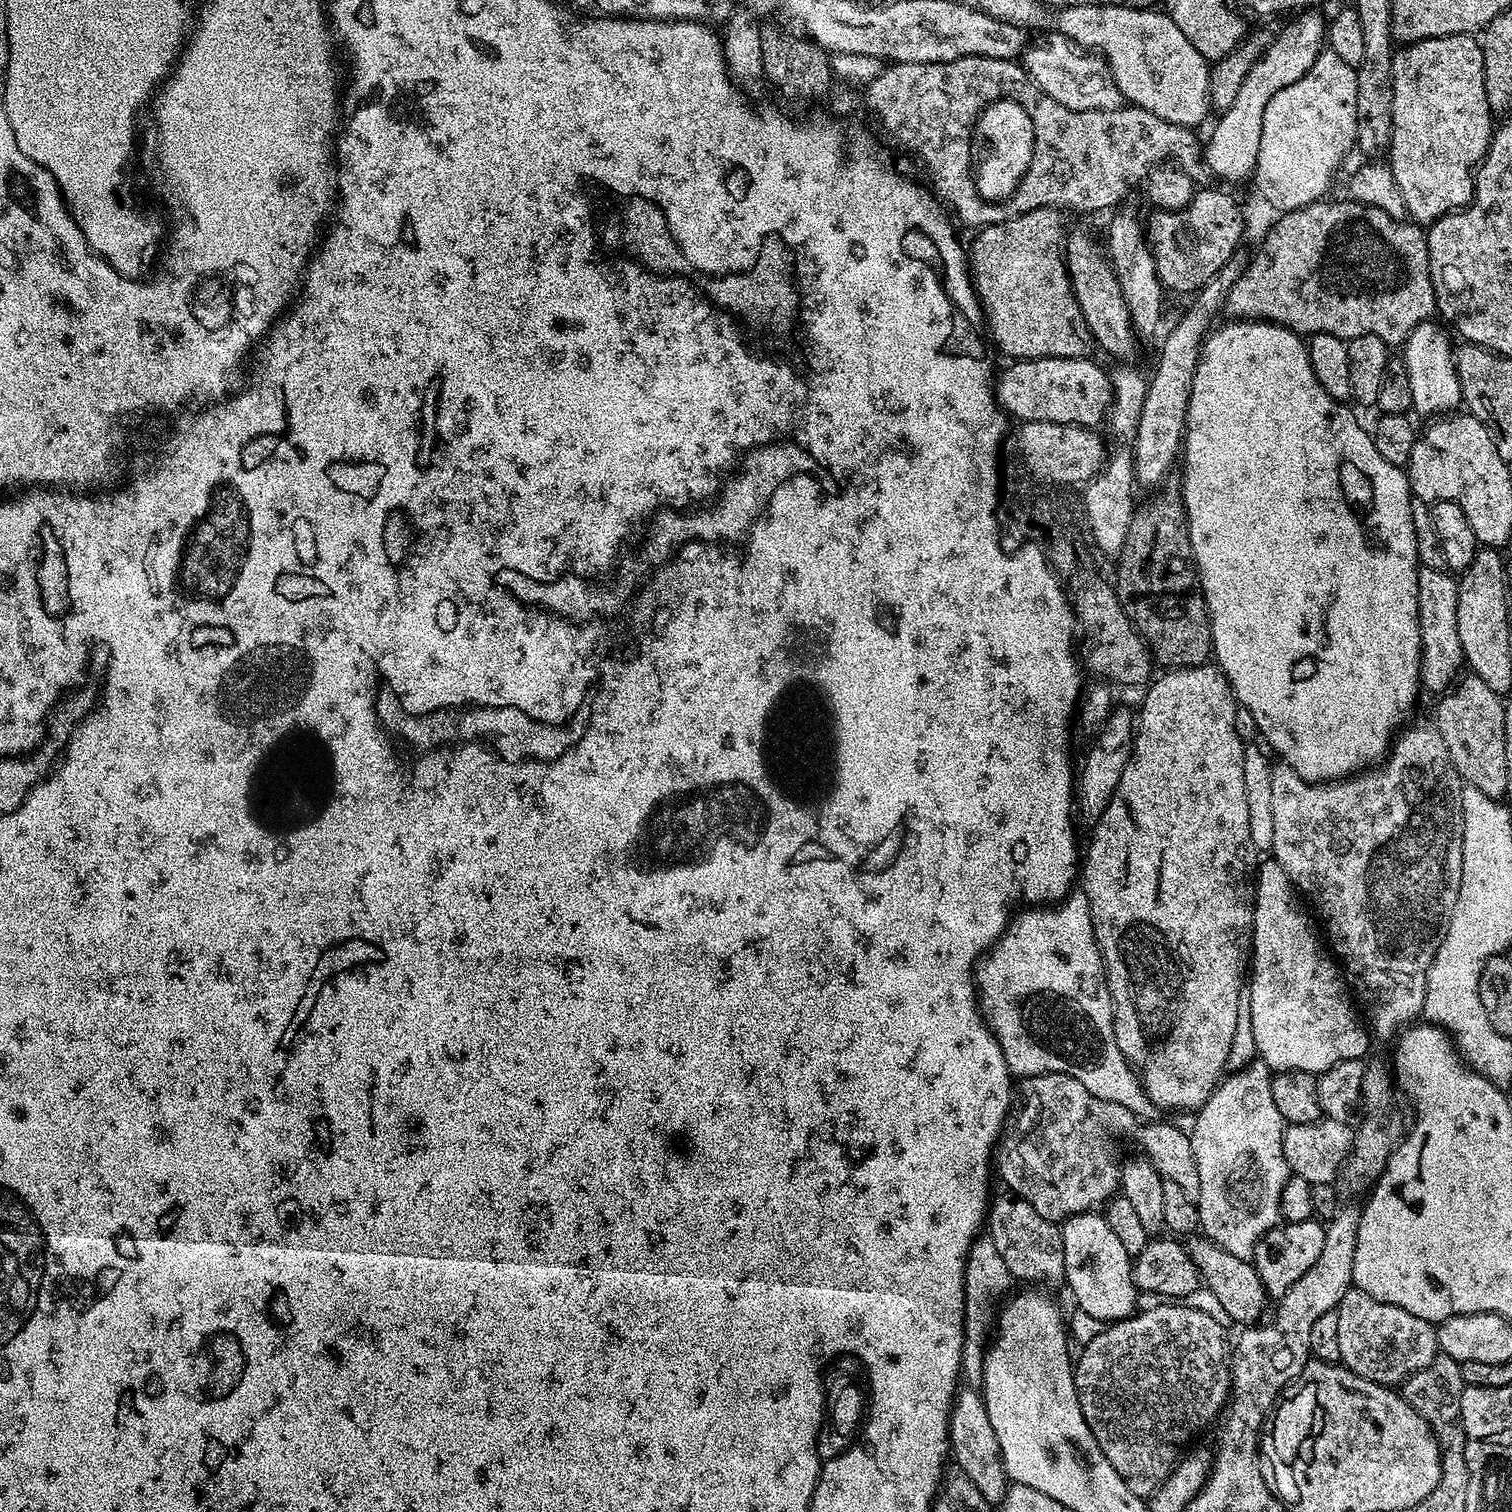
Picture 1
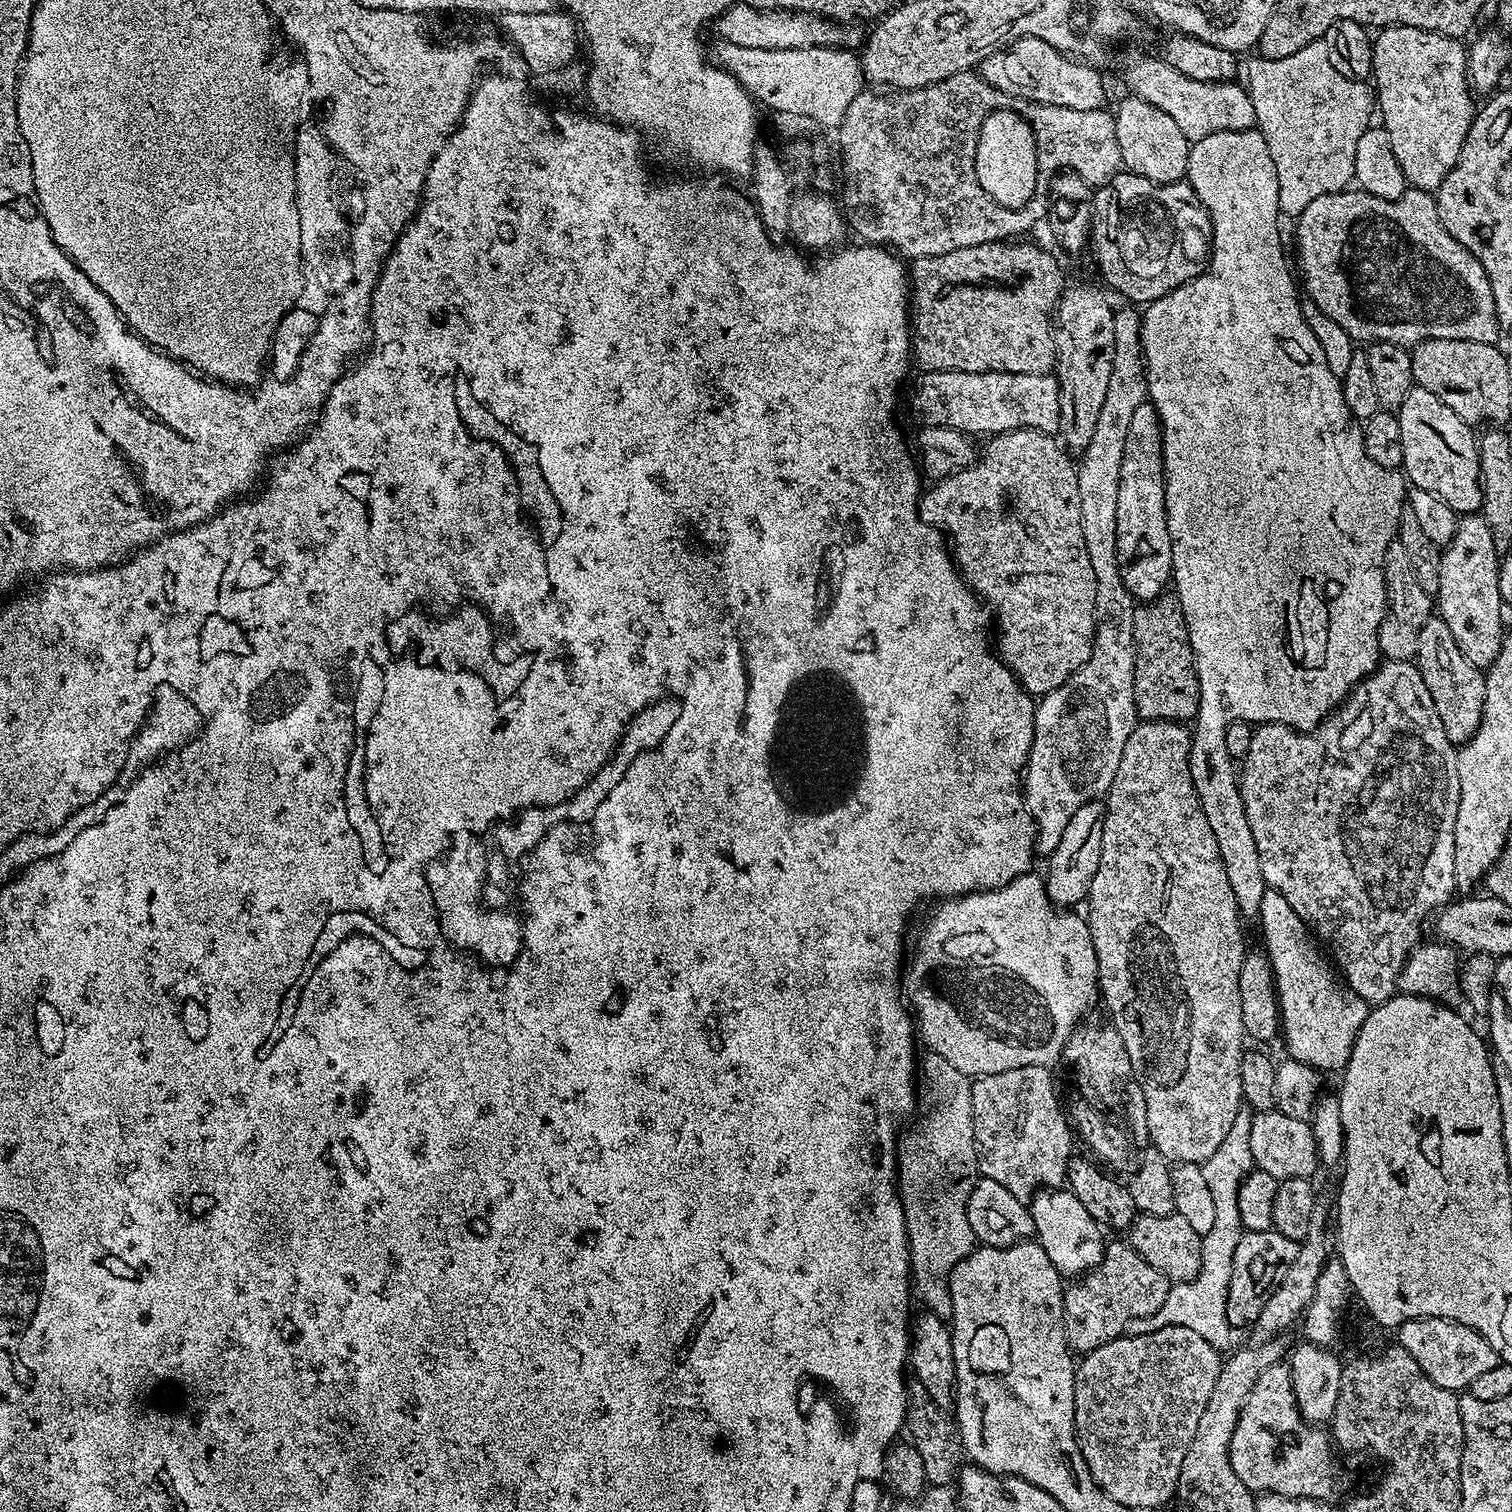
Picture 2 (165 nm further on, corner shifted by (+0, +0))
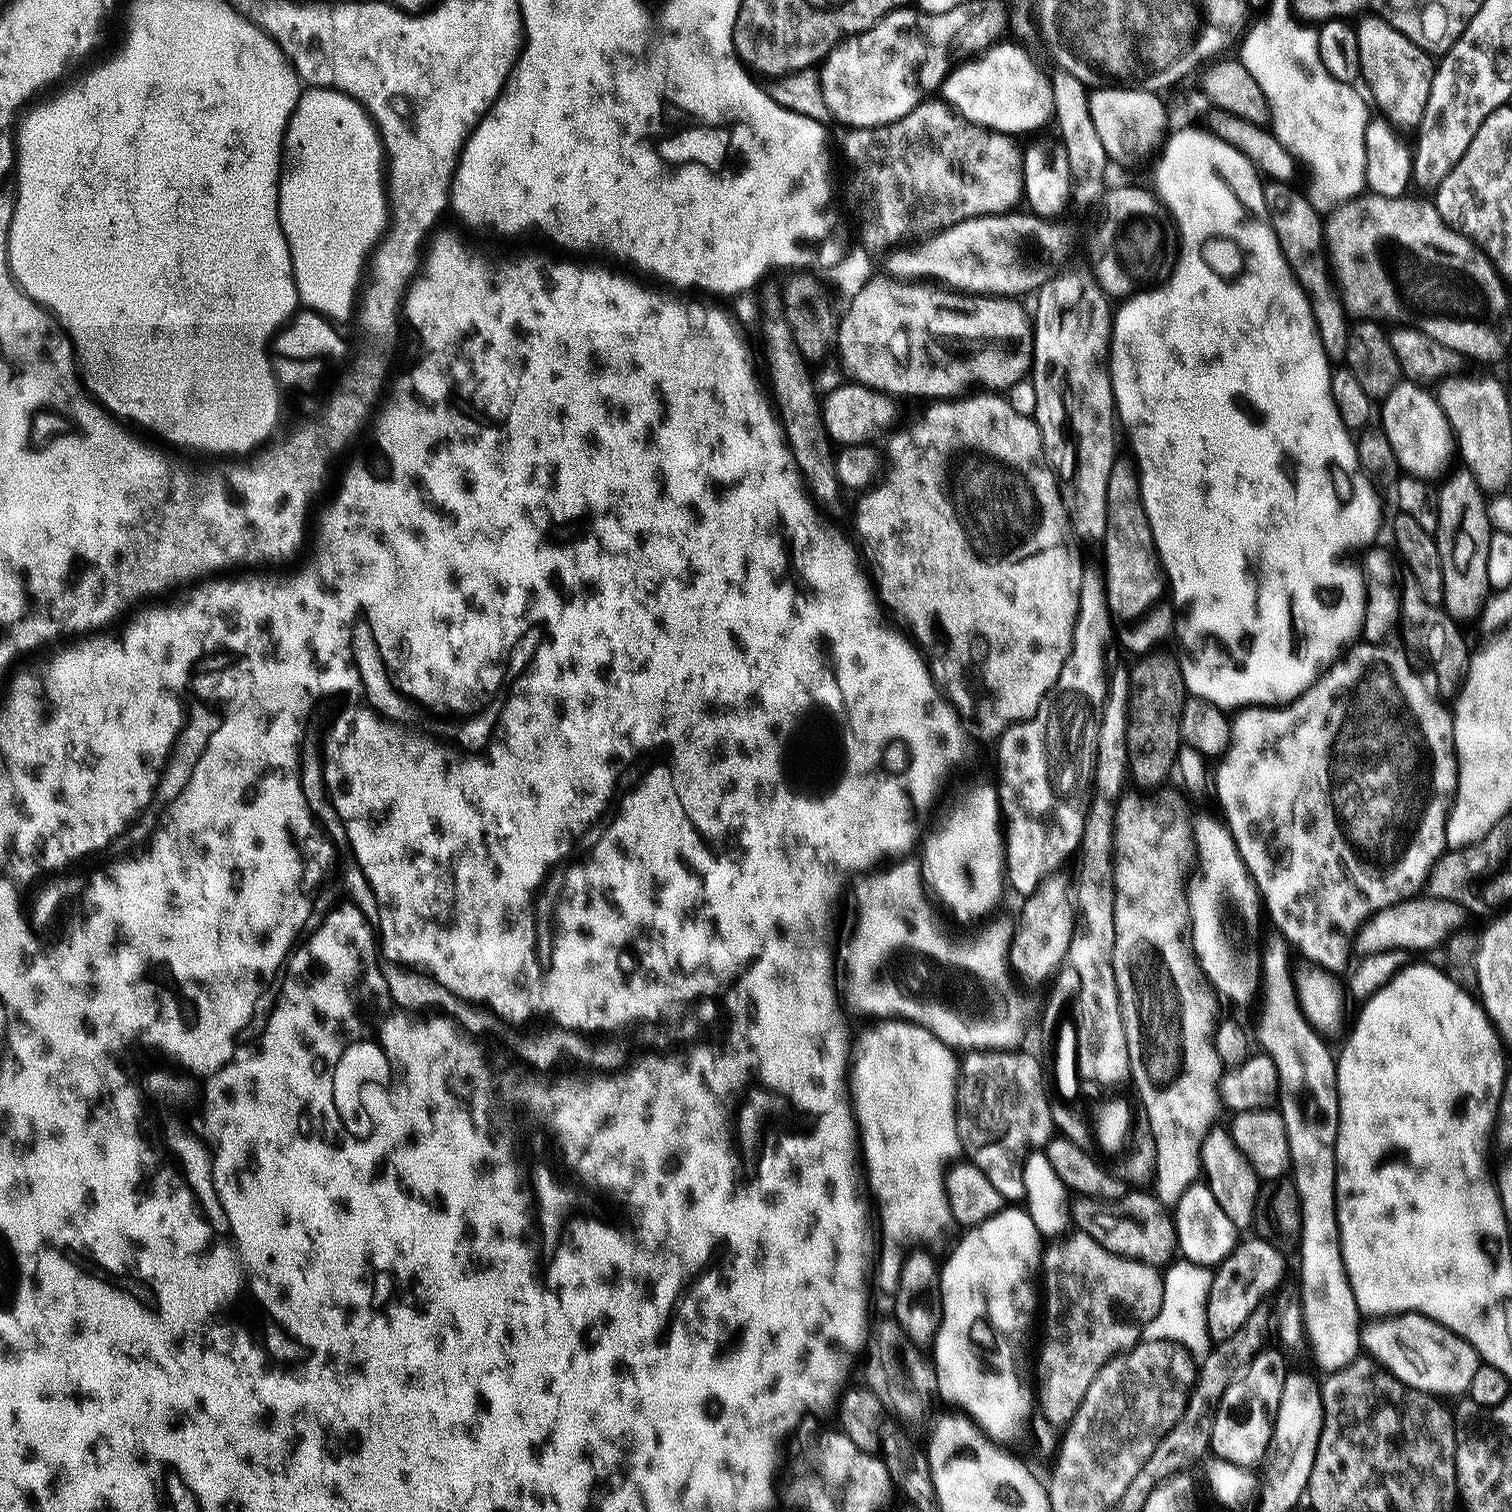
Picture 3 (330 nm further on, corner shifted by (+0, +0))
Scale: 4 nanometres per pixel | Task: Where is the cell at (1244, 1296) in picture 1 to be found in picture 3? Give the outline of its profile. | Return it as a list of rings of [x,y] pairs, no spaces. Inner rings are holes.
[[[1144,1190],[1125,1191],[1116,1200],[1076,1196],[1070,1204],[1071,1223],[1114,1254],[1153,1266],[1167,1265],[1178,1252],[1176,1225],[1151,1191],[1140,1191]]]

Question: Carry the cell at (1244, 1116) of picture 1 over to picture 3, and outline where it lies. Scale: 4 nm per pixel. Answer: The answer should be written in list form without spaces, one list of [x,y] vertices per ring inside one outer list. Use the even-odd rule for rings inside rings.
[[[1180,1258],[1163,1269],[1162,1306],[1158,1314],[1144,1328],[1144,1340],[1158,1340],[1169,1345],[1181,1344],[1189,1348],[1196,1358],[1203,1358],[1210,1351],[1208,1327],[1206,1326],[1206,1302],[1212,1285],[1213,1269],[1200,1264],[1191,1264]]]

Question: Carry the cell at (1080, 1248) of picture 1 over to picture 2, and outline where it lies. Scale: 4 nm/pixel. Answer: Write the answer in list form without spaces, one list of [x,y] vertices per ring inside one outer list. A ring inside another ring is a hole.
[[[1041,1190],[1032,1197],[1030,1211],[1036,1227],[1034,1236],[1046,1250],[1046,1258],[1068,1278],[1076,1278],[1097,1268],[1104,1257],[1105,1233],[1101,1225],[1082,1207],[1082,1202],[1074,1198],[1071,1190]],[[1101,1232],[1101,1233],[1100,1233]],[[1080,1272],[1080,1273],[1079,1273]],[[1077,1275],[1077,1276],[1076,1276]]]

